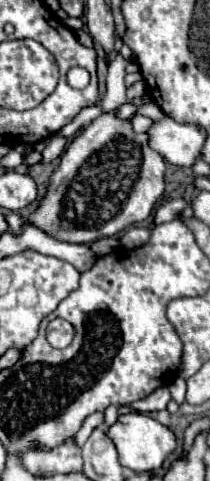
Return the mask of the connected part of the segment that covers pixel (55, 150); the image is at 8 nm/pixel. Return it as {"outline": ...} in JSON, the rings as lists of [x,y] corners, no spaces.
{"outline":[[[52,135],[52,139],[46,141],[46,147],[44,147],[44,151],[42,151],[42,155],[44,155],[44,163],[50,163],[50,161],[58,159],[58,157],[62,155],[66,143],[68,143],[66,137],[62,137],[62,135]]]}

